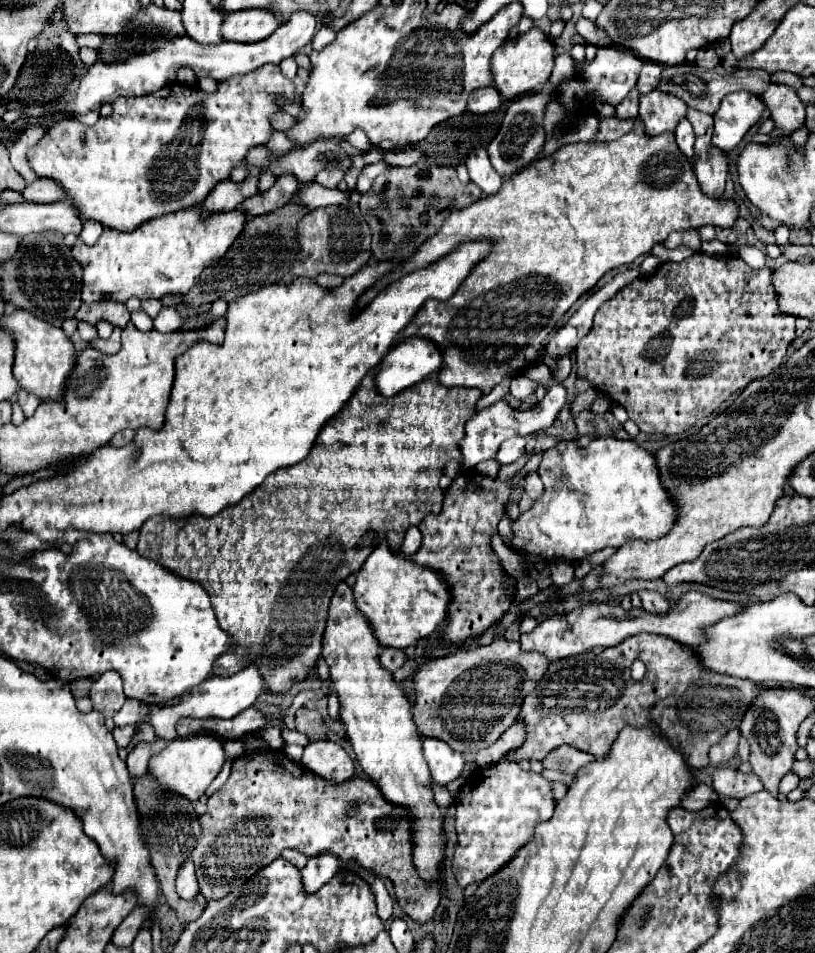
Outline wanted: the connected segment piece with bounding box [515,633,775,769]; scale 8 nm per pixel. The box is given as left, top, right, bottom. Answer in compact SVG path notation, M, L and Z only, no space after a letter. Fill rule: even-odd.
M649 633L627 637L619 645L603 649L599 655L583 653L551 661L541 685L539 691L525 697L519 713L519 719L527 721L527 741L521 749L515 749L517 759L541 761L551 749L563 743L603 757L621 727L643 727L655 717L655 723L669 741L685 749L687 763L695 769L703 769L709 763L709 749L721 741L729 729L741 725L749 703L761 693L775 689L747 679L723 677L713 673L713 669L707 671L689 645ZM635 659L641 659L647 667L641 681L635 681L629 673Z

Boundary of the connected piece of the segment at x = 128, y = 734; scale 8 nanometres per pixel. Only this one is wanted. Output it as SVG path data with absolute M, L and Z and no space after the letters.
M125 725L125 727L115 727L113 735L119 747L127 747L131 743L131 737L135 735L135 731L139 729L139 725Z

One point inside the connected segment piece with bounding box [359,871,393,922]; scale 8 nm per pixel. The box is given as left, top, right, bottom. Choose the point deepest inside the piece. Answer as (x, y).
(383, 899)

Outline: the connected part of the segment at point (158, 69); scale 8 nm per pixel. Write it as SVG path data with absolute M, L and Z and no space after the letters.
M297 11L265 41L257 41L249 45L237 45L233 41L229 41L227 45L225 41L219 45L201 45L185 35L185 37L173 37L173 41L169 41L169 45L163 45L161 49L131 55L127 61L107 63L99 59L91 67L85 69L77 93L75 95L65 93L59 99L57 111L69 111L81 123L93 125L97 121L97 115L103 103L111 103L115 97L121 97L121 95L139 97L139 95L155 93L161 87L173 83L181 67L191 67L197 73L197 77L213 77L215 81L225 81L229 77L236 76L237 73L249 73L265 63L281 63L283 59L293 57L299 49L311 43L315 33L317 33L317 19L307 11Z

